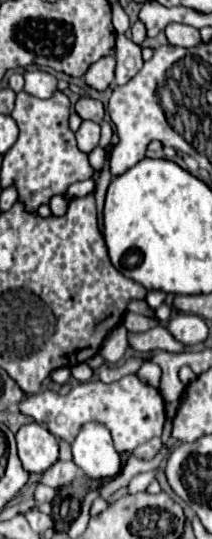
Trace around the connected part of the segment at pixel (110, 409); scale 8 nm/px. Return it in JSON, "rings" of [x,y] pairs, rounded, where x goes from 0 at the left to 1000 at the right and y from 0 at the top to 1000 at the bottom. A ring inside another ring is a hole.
{"rings":[[[599,696],[542,711],[476,711],[476,707],[410,707],[363,711],[316,733],[278,733],[259,725],[184,725],[156,733],[127,733],[90,748],[90,763],[127,774],[156,774],[175,785],[231,788],[231,800],[259,811],[288,811],[307,818],[344,818],[363,800],[392,785],[467,781],[505,788],[505,796],[533,807],[542,833],[561,840],[618,840],[646,826],[693,822],[712,811],[750,811],[769,803],[778,785],[778,740],[750,722],[703,718],[646,703],[646,696]]]}

